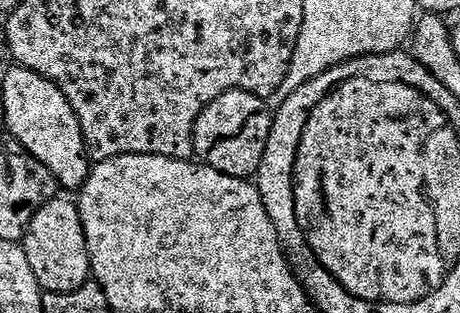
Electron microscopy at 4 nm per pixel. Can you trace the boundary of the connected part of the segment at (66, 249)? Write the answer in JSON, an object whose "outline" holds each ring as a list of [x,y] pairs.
{"outline":[[[54,199],[48,201],[31,219],[25,232],[23,248],[35,279],[45,293],[70,293],[90,280],[89,248],[81,222],[81,211],[76,204]]]}

